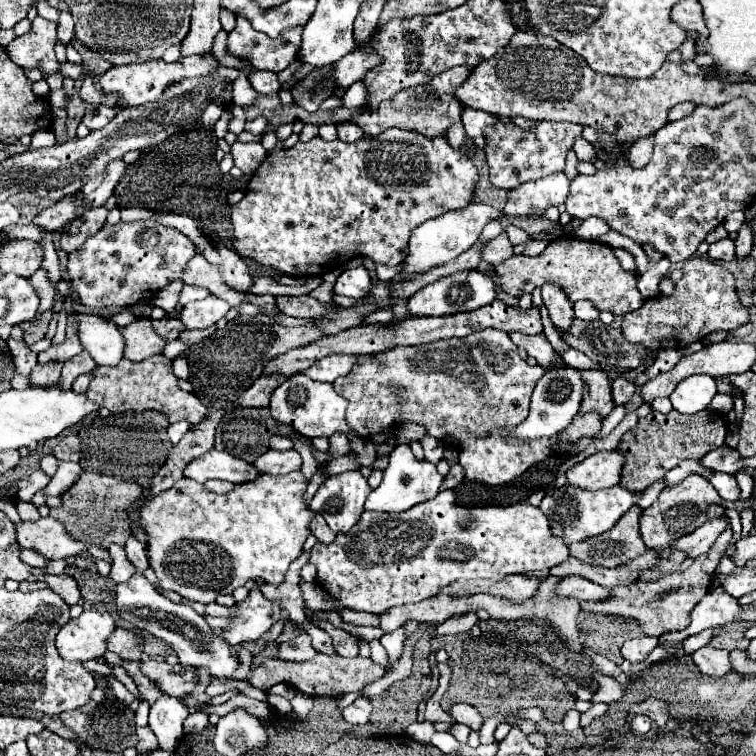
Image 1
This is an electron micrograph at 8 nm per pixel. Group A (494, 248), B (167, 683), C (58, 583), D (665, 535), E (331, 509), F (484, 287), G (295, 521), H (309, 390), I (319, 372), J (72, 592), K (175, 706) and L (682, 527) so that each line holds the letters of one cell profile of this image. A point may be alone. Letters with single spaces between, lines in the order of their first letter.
A
B
C J
D L
E
F
G
H
I
K

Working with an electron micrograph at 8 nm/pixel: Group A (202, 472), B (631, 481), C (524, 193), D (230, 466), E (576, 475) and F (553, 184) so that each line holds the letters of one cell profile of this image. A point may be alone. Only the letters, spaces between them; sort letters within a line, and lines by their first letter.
A D
B
C F
E

